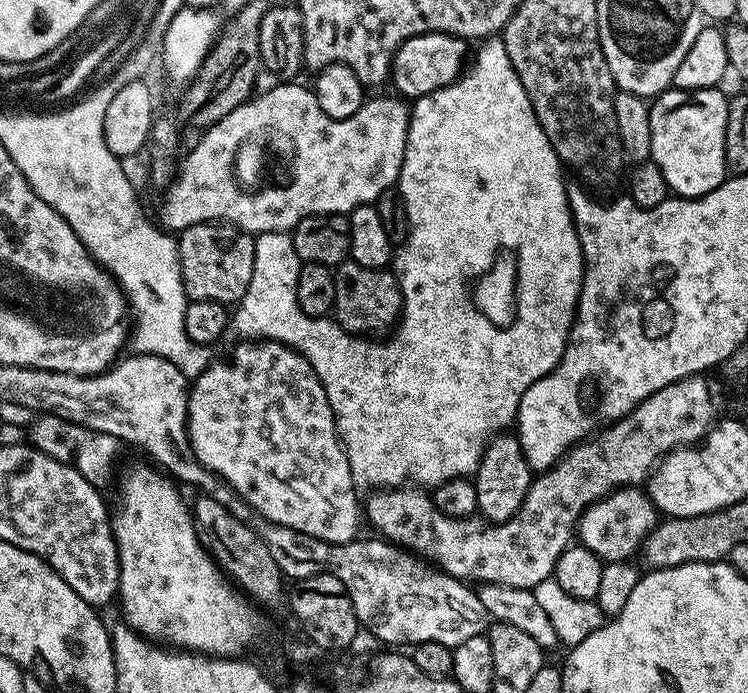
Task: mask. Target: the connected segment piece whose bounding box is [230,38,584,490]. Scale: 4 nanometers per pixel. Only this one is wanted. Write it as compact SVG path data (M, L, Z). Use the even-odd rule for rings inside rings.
M485 39L477 48L480 49L476 57L473 60L471 57L470 67L459 80L442 90L434 90L420 97L410 108L406 150L398 181L400 193L406 202L408 237L404 244L395 249L390 265L391 271L396 274L404 307L400 310L394 331L384 338L389 340L354 336L328 316L302 314L297 298L298 270L302 261L288 232L262 232L255 237L254 274L246 294L235 305L230 320L231 331L236 331L241 341L252 342L257 338L261 341L279 340L287 348L293 348L305 356L310 366L314 366L314 374L318 374L318 382L322 382L322 390L326 390L330 410L336 419L336 432L350 462L351 480L358 483L361 489L383 490L409 484L431 490L454 478L471 477L484 457L488 441L515 421L522 394L530 390L538 378L556 369L564 353L572 321L576 319L576 304L580 300L580 287L584 281L584 255L580 249L576 223L572 221L570 192L564 189L565 169L534 114L534 106L530 106L530 98L510 62L510 54L506 54L503 39Z

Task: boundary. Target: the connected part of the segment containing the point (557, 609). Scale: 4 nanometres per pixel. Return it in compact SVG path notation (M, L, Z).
M632 562L605 563L595 600L583 600L574 598L574 594L566 594L566 590L562 590L562 586L558 586L554 578L544 580L534 589L542 610L546 610L550 622L554 622L554 630L558 634L561 645L581 644L586 638L590 638L590 634L594 634L594 630L605 624L606 617L618 615L622 606L626 606L630 593L633 592L634 586L638 586L642 575L641 569L636 569L634 565L635 563Z

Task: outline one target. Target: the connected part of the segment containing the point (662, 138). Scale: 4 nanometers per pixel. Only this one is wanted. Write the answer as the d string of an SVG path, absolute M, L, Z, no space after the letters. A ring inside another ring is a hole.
M671 87L661 92L650 104L650 159L662 170L669 189L677 197L691 198L714 190L726 179L724 147L726 146L726 118L729 97L720 93L719 87L699 88L687 92L684 88Z

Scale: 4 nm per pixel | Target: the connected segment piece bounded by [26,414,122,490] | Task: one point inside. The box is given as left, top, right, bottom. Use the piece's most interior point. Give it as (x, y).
(93, 454)

